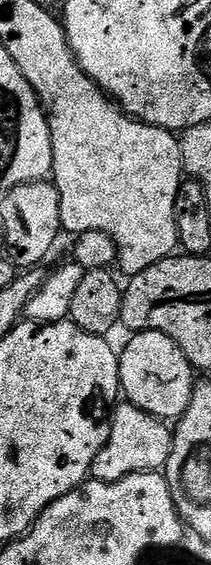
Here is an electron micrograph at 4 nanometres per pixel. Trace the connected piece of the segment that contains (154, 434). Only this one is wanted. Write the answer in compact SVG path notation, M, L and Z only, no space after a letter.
M121 402L112 412L110 437L98 457L94 457L91 478L98 483L113 483L122 477L143 471L163 472L170 457L172 433L173 428L165 420L138 409L133 403Z

